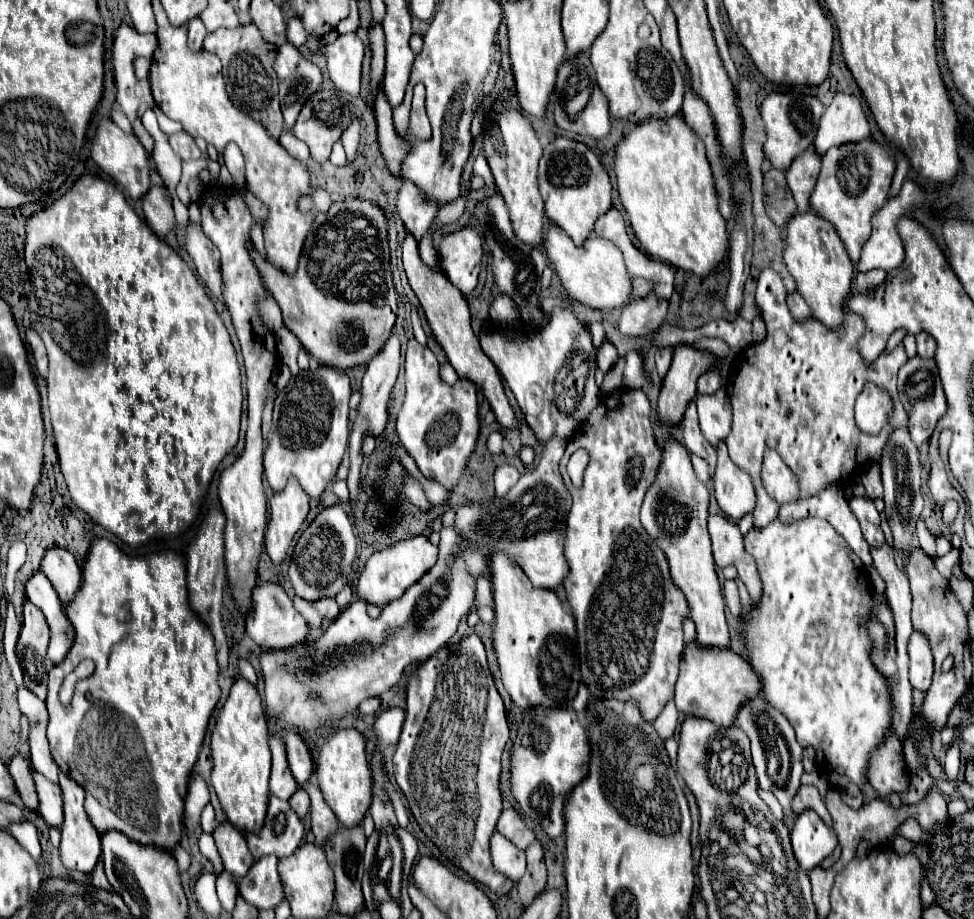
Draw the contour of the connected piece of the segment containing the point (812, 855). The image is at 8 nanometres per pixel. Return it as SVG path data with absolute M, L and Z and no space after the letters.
M804 811L796 817L790 837L794 855L804 871L820 865L822 859L828 857L838 845L836 833L826 827L826 823L814 811Z

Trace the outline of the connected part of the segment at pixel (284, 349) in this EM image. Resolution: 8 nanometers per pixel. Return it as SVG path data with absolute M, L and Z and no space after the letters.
M286 327L278 329L276 331L276 347L278 347L278 353L282 357L282 361L290 367L292 375L298 375L298 363L296 363L296 357L298 357L298 351L302 349L300 341L296 339L296 335L292 335Z

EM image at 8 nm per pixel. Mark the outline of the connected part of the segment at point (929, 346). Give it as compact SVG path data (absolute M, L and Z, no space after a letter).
M926 331L916 335L916 343L918 343L918 355L922 359L932 359L936 353L936 341L932 339L932 335L928 335Z

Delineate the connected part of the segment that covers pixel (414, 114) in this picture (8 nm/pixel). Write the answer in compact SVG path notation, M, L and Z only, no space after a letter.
M419 83L414 87L413 99L410 112L409 129L411 130L412 137L419 140L429 140L432 137L430 131L430 123L425 109L425 87Z

